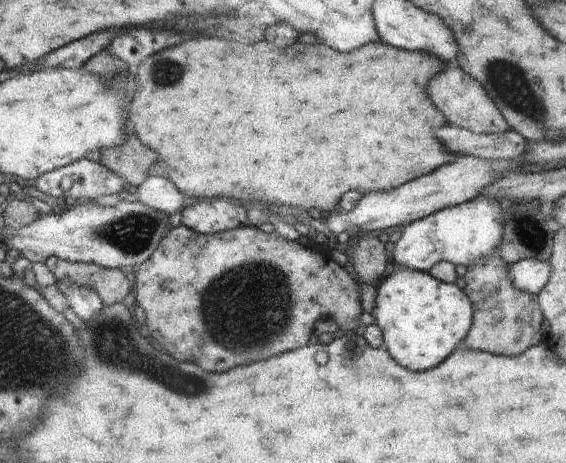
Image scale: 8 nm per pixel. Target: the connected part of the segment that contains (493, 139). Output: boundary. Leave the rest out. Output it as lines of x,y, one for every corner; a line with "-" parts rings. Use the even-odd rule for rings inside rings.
449,123
437,130
437,138
455,158
471,155
490,161
524,157
529,144
513,129
495,134
476,133

